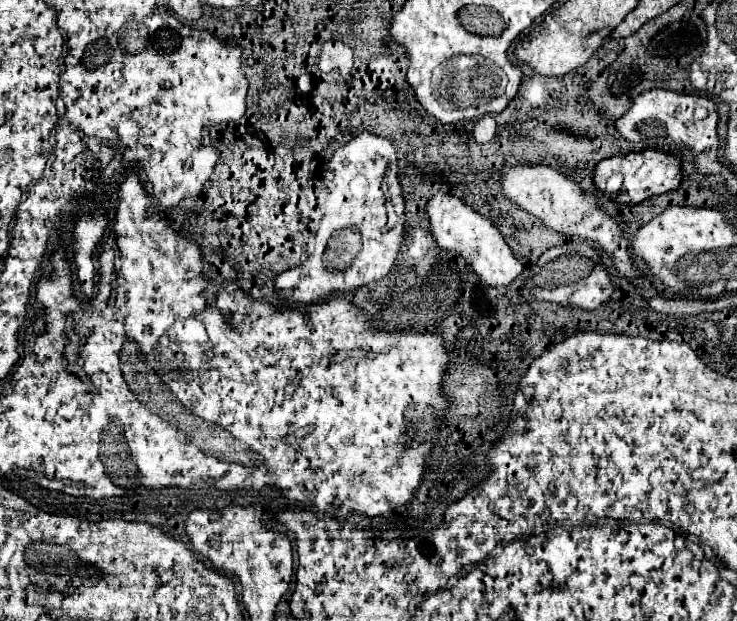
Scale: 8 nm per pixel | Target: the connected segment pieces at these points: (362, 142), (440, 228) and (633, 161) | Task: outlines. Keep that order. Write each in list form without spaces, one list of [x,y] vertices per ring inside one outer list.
[[[360,132],[322,166],[328,188],[324,218],[300,266],[276,278],[276,290],[286,302],[310,304],[338,292],[352,292],[362,284],[384,278],[406,240],[404,194],[398,180],[394,144],[382,136]]]
[[[438,194],[426,204],[426,210],[430,216],[430,230],[438,246],[462,254],[472,264],[474,272],[480,276],[484,284],[508,286],[524,270],[524,264],[514,256],[510,246],[504,242],[500,230],[486,216],[466,206],[458,196]]]
[[[646,148],[642,152],[630,152],[626,156],[614,156],[608,160],[602,160],[594,170],[594,182],[598,186],[598,192],[606,194],[606,182],[612,174],[624,174],[624,188],[618,194],[612,194],[610,198],[620,204],[638,204],[654,194],[664,194],[670,190],[676,190],[682,182],[682,160],[674,154],[666,154],[656,148]]]

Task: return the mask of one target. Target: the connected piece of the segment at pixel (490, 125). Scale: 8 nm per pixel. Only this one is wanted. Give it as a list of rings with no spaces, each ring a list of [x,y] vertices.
[[[484,116],[482,120],[476,122],[474,126],[474,132],[472,132],[472,138],[474,142],[484,142],[484,140],[492,140],[492,132],[496,130],[496,122],[492,116]]]

